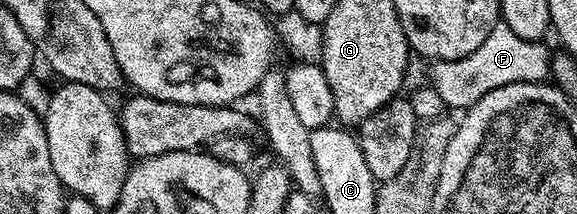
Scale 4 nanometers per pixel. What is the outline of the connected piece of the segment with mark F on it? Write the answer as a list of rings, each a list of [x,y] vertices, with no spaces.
[[[501,20],[496,27],[470,52],[470,56],[462,56],[458,60],[435,60],[428,70],[427,81],[444,101],[445,107],[467,111],[469,106],[482,100],[486,92],[494,92],[494,88],[502,88],[506,84],[519,82],[544,82],[549,77],[551,68],[550,50],[544,47],[543,41],[522,39],[512,32]]]

